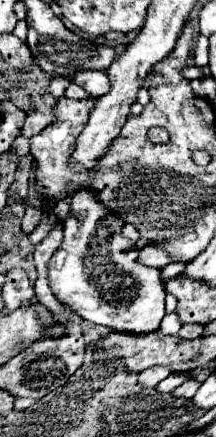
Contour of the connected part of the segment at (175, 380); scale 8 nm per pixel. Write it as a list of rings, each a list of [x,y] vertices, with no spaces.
[[[183,372],[172,373],[166,379],[157,384],[155,389],[161,393],[170,393],[175,387],[178,387],[181,383],[184,383],[187,380],[188,378]]]

